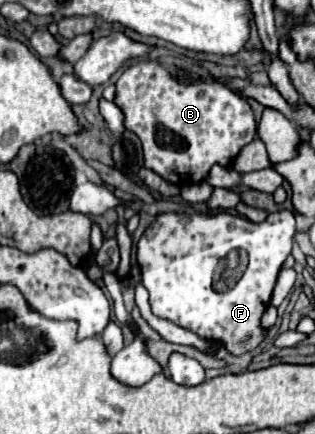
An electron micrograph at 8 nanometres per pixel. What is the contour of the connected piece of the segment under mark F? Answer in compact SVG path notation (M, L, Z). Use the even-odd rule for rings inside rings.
M275 211L269 213L263 223L251 223L243 217L229 215L228 212L217 214L193 213L161 213L155 219L155 225L139 239L137 245L137 261L141 265L141 281L149 291L149 303L157 317L163 317L183 329L197 333L205 341L215 341L231 355L243 355L259 347L259 343L267 337L267 329L261 327L261 317L269 305L277 273L291 253L295 235L295 219L291 211ZM233 249L247 251L249 265L243 277L235 283L235 287L227 291L217 291L213 287L213 273L217 263Z

